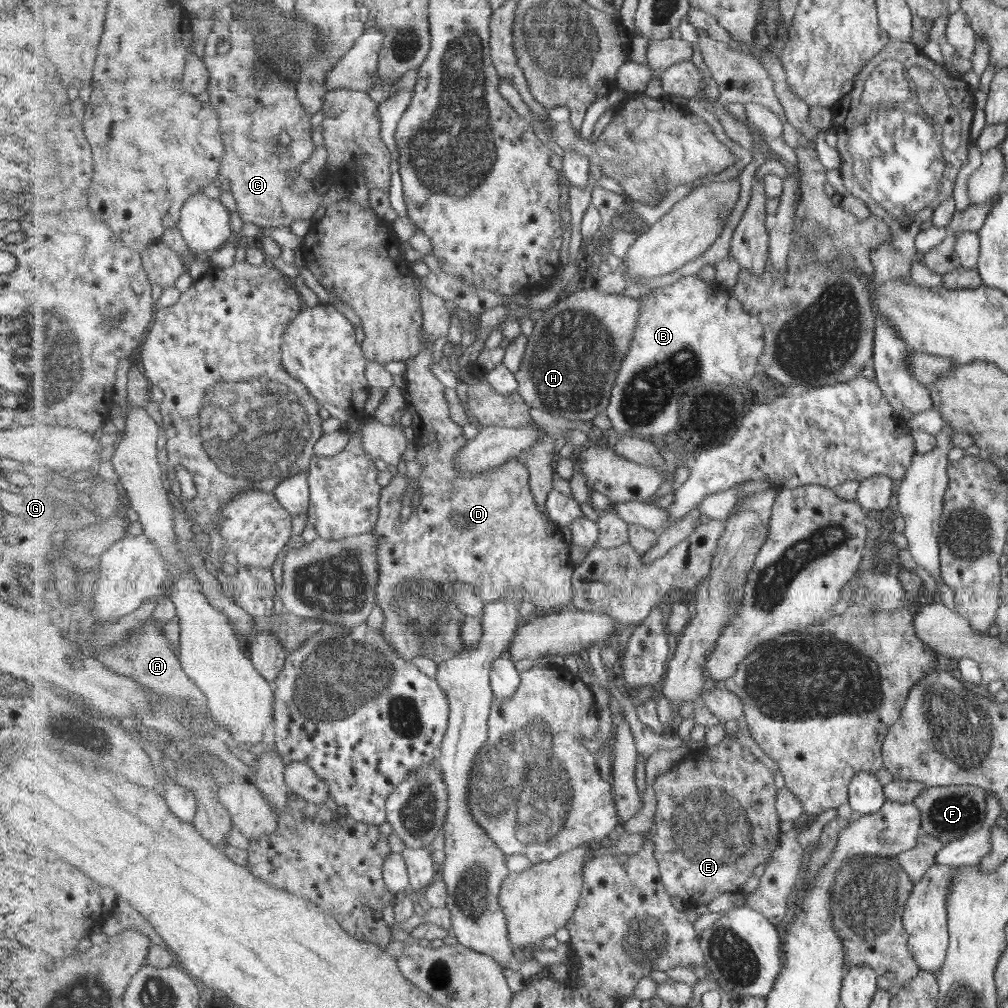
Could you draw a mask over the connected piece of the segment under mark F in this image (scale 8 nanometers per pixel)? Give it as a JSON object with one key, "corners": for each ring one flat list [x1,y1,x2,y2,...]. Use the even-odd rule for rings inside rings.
{"corners":[[973,785,927,786,919,792,911,803,916,806,922,817,925,833,947,842,963,835,971,834,982,826,985,812,985,790]]}

